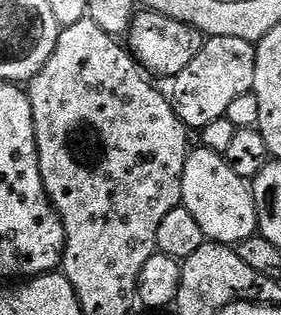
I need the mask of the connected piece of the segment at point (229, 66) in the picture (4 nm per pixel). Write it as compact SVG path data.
M233 35L208 37L201 51L170 82L169 100L177 119L188 130L202 131L216 119L228 116L231 108L253 90L253 74L257 71L255 45Z

